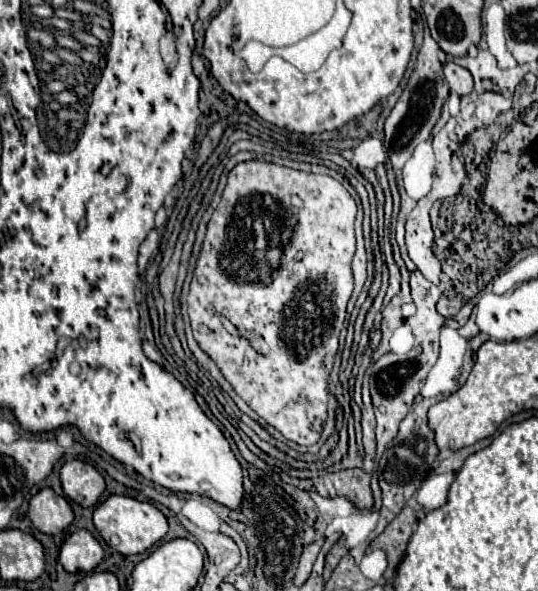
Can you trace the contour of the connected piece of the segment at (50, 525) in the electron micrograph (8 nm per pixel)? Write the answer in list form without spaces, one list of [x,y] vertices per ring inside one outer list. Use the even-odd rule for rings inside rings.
[[[49,486],[41,488],[29,500],[27,516],[33,522],[33,526],[45,534],[63,532],[73,522],[73,510],[69,502],[63,496],[55,494]]]

